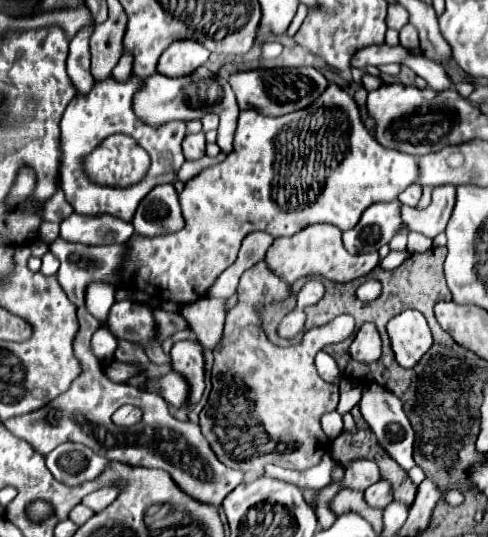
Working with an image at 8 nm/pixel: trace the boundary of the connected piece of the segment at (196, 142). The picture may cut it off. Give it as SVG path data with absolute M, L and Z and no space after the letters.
M197 133L197 135L187 135L183 139L183 155L187 161L197 161L205 155L205 135Z

